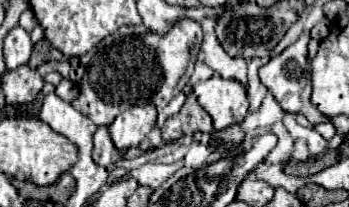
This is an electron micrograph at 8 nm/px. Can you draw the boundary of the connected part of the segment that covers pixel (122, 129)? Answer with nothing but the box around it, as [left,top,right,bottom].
[108,106,156,150]

